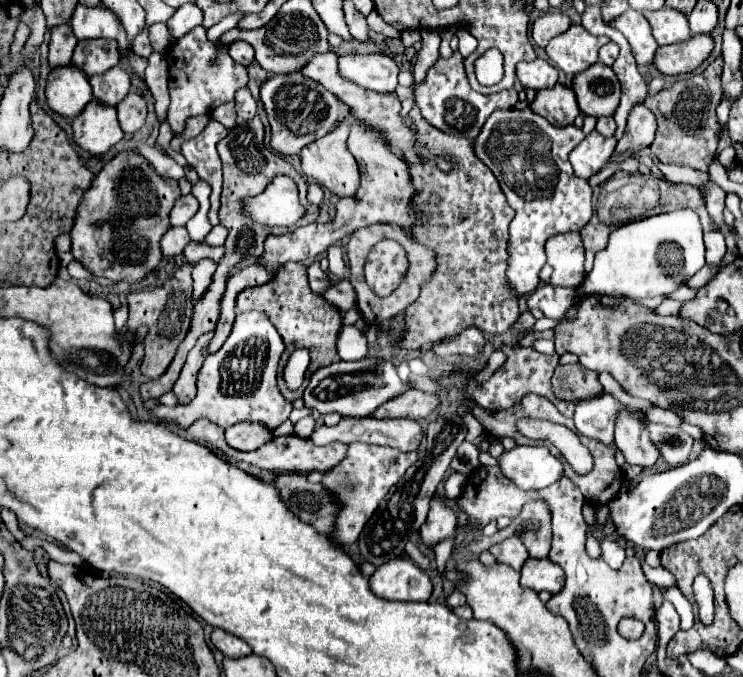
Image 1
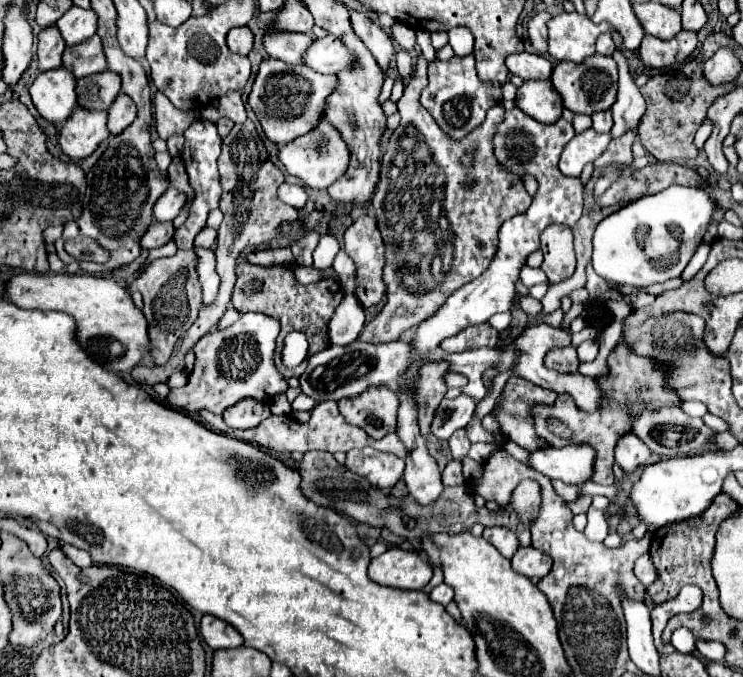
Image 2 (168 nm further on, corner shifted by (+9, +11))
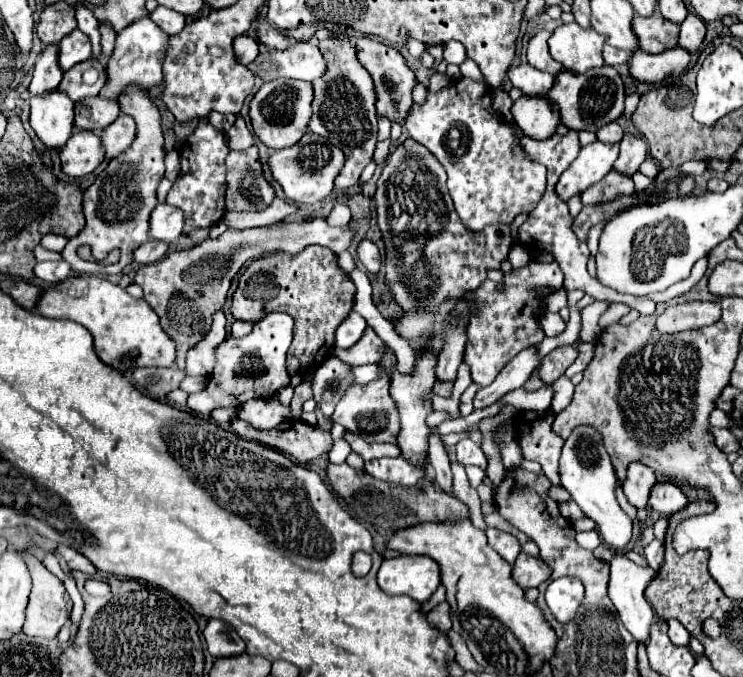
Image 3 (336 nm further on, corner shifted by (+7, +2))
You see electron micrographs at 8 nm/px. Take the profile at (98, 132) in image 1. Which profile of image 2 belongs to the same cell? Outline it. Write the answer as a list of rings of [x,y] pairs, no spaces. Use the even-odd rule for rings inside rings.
[[[77,107],[75,115],[61,127],[59,145],[67,157],[85,159],[109,135],[107,113],[85,113],[85,109]]]

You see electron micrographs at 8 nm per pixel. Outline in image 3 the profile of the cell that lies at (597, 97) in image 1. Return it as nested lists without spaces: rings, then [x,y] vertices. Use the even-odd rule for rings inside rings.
[[[599,66],[591,68],[585,74],[575,72],[559,72],[555,76],[555,84],[549,90],[547,98],[559,108],[561,122],[571,130],[589,130],[597,132],[601,126],[615,122],[623,116],[623,82],[615,68],[611,66]]]

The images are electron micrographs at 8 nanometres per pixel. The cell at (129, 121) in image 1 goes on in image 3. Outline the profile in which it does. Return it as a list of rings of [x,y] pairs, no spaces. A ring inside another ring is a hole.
[[[121,114],[111,126],[107,126],[103,130],[101,138],[103,138],[107,156],[111,156],[111,158],[119,156],[135,140],[135,120],[127,114]]]

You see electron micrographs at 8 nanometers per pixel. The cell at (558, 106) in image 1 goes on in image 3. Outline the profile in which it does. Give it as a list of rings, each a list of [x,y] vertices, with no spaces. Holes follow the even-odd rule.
[[[521,96],[517,102],[513,102],[511,114],[523,134],[535,140],[547,140],[547,136],[553,136],[561,124],[557,106],[547,98]]]

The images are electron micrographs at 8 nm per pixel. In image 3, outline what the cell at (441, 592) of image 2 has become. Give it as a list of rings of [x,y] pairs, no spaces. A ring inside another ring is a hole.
[[[441,602],[441,604],[437,604],[431,612],[429,612],[429,622],[433,622],[433,624],[437,624],[439,628],[443,628],[443,630],[449,630],[451,628],[451,620],[449,620],[449,606],[447,606],[447,602]]]

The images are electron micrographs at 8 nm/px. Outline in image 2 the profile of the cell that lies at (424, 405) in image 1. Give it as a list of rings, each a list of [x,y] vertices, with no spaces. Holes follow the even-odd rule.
[[[437,361],[437,363],[427,363],[421,367],[421,377],[417,381],[417,407],[419,407],[419,427],[425,437],[431,435],[431,421],[435,417],[437,405],[447,393],[445,385],[445,375],[447,375],[449,363],[447,361]]]

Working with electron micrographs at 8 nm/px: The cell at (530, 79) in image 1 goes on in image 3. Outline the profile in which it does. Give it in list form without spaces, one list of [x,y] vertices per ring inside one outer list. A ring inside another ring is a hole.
[[[519,64],[519,66],[509,68],[507,76],[511,84],[527,96],[547,96],[547,92],[551,90],[555,82],[555,76],[551,76],[549,72],[535,70],[529,64]]]

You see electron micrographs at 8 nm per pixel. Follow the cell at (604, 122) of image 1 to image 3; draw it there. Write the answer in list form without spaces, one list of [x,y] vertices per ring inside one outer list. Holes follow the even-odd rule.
[[[611,122],[603,126],[603,130],[597,130],[597,138],[599,142],[605,142],[605,144],[617,144],[623,138],[623,128],[617,122]]]

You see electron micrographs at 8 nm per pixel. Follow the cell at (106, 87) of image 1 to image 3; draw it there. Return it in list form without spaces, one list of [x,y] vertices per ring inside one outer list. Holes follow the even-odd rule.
[[[99,96],[83,98],[83,102],[75,104],[75,126],[79,130],[101,132],[121,114],[117,102],[109,102]]]

